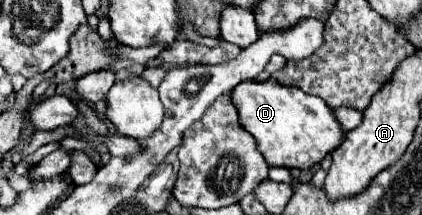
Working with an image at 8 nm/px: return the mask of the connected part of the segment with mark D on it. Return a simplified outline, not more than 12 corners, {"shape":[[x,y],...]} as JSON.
{"shape":[[274,79],[232,101],[270,167],[310,169],[346,135],[320,97]]}

